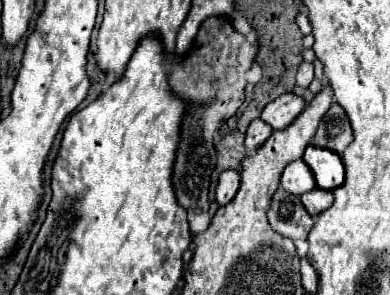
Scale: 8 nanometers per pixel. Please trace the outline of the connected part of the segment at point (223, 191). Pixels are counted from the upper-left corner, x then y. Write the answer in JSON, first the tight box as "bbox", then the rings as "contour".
{"bbox":[216,170,240,206],"contour":[[[224,170],[220,174],[218,186],[216,186],[216,204],[226,206],[240,188],[240,174],[238,170]]]}

